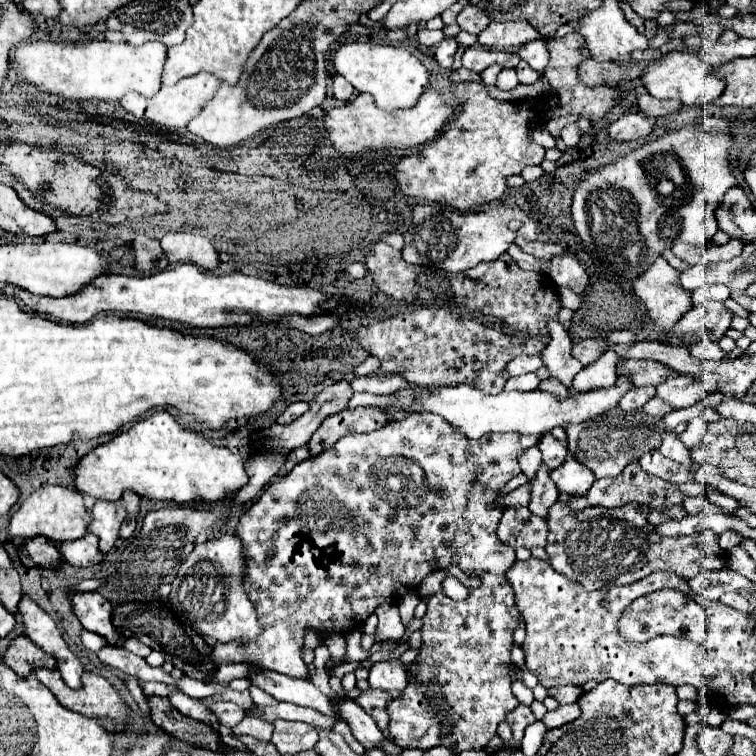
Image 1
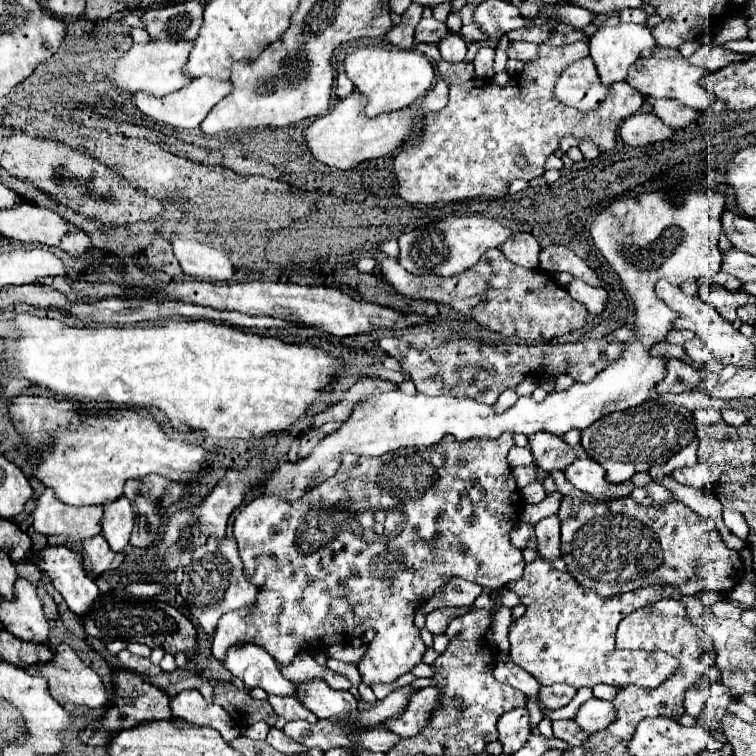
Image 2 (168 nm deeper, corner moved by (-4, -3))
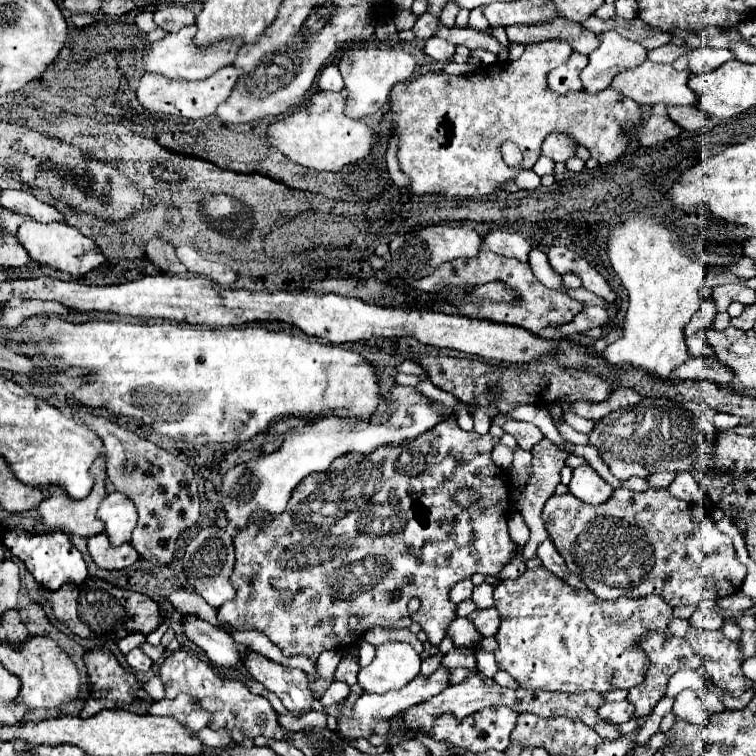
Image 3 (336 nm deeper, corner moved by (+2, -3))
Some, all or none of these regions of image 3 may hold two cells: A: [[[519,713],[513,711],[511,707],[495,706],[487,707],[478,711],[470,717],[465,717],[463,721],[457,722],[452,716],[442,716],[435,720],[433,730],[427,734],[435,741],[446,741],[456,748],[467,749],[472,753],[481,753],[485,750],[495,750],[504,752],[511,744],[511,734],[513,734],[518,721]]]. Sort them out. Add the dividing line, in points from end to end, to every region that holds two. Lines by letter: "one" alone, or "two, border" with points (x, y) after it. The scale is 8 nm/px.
A: one

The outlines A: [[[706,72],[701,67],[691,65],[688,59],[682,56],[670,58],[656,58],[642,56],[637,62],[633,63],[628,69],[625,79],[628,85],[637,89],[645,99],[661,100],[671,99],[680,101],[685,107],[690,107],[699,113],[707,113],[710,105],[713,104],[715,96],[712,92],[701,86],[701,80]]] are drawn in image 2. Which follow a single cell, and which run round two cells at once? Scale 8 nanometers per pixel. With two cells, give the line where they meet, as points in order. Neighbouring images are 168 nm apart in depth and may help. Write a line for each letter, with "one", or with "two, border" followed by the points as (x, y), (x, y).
A: one

